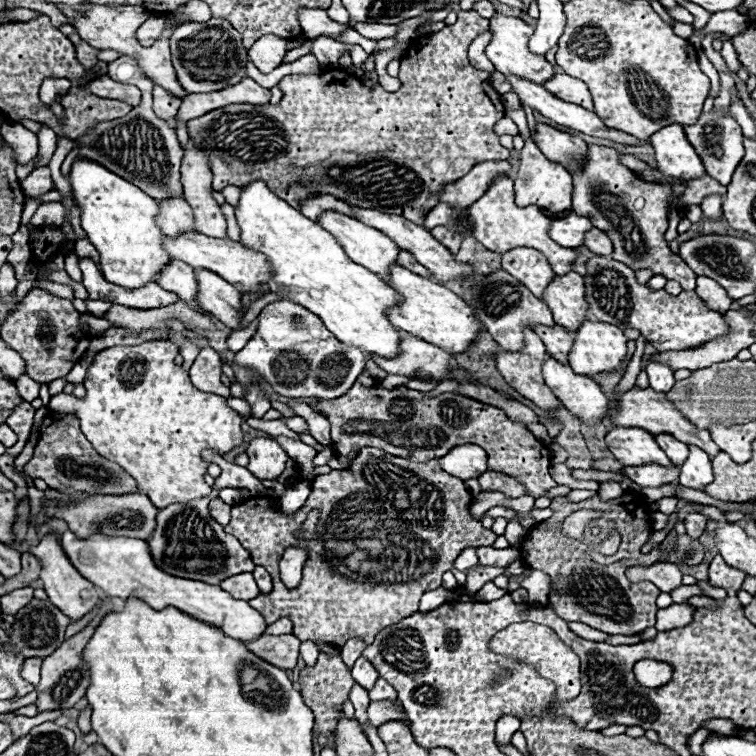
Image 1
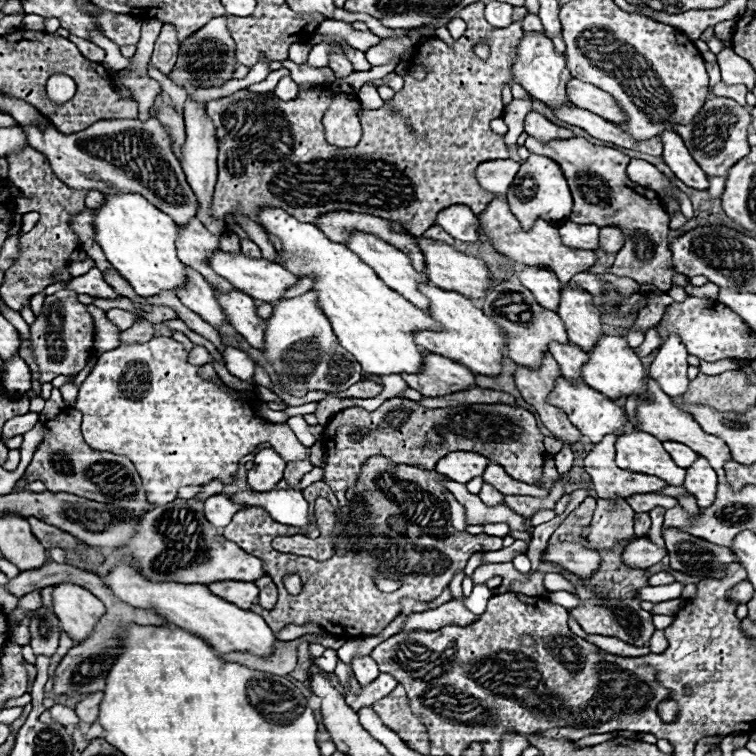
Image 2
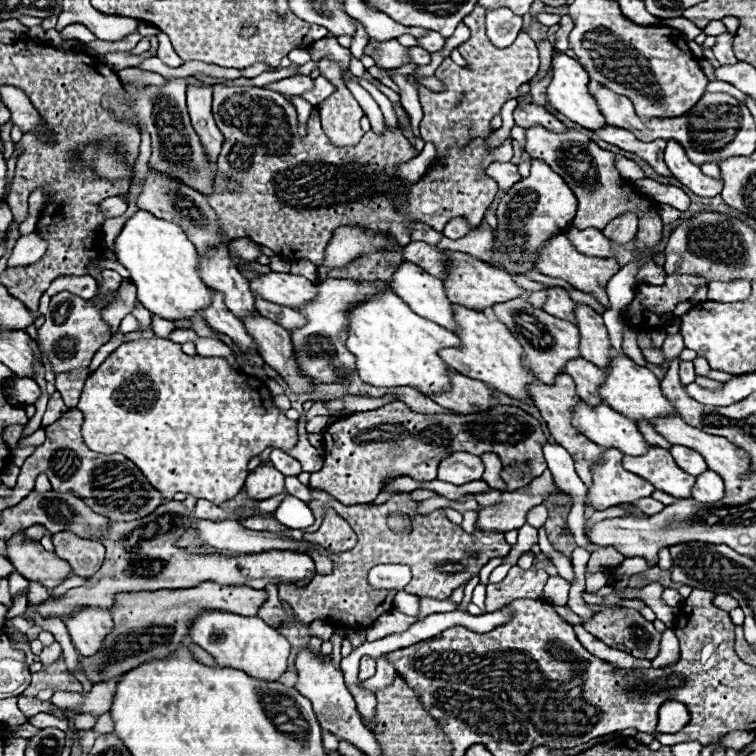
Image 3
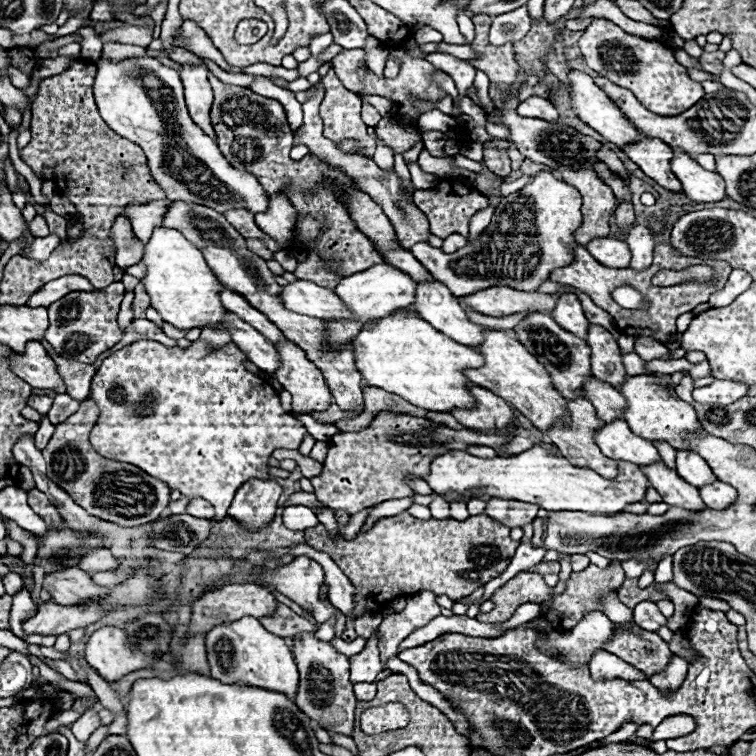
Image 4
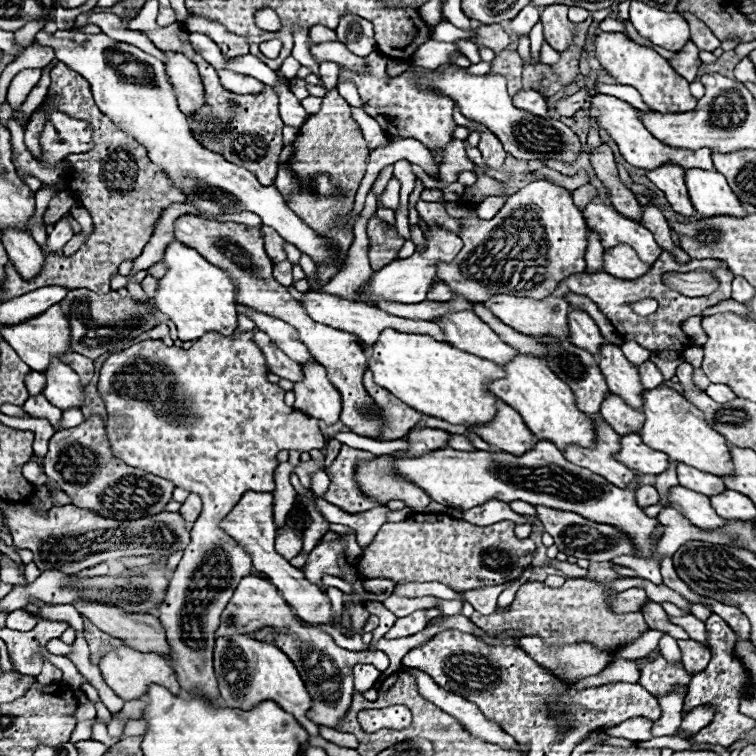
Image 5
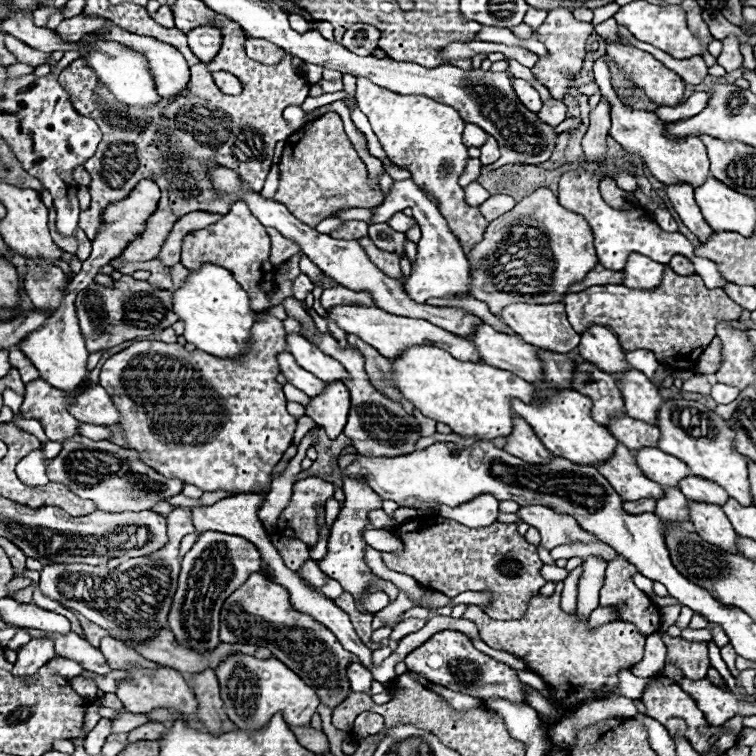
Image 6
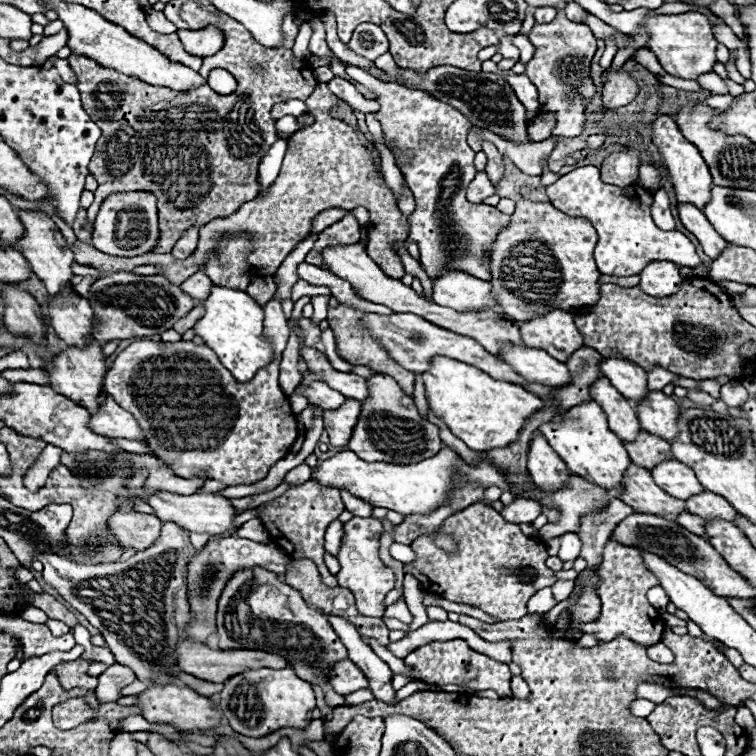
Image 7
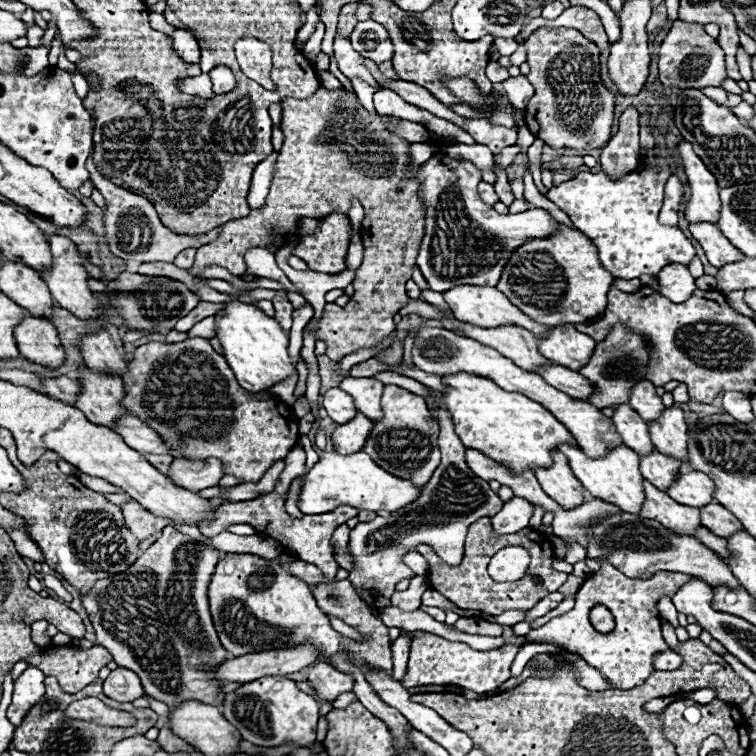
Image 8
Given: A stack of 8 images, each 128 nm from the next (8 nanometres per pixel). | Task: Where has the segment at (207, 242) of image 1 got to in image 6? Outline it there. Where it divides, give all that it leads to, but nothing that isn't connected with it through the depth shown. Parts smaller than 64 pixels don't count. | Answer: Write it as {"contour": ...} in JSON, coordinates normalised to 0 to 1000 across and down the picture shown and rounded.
{"contour":[[[447,402],[431,410],[431,423],[442,423],[447,429],[447,434],[452,434],[458,442],[471,442],[476,444],[481,452],[487,452],[489,458],[495,458],[505,471],[511,474],[524,474],[524,468],[529,468],[529,463],[534,463],[534,458],[548,458],[556,452],[571,452],[571,458],[582,458],[587,463],[593,463],[601,474],[619,474],[619,479],[632,479],[635,471],[627,460],[627,455],[616,447],[608,447],[593,437],[585,437],[563,423],[556,421],[537,421],[537,418],[524,418],[516,415],[505,407],[497,405],[468,405],[468,402]]]}

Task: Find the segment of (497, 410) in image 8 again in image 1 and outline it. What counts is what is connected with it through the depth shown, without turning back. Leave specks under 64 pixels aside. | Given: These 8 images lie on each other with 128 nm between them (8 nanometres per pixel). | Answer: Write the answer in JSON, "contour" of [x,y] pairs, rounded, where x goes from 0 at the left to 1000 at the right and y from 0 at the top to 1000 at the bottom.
{"contour":[[[333,238],[317,249],[310,283],[317,299],[317,323],[347,333],[362,357],[354,370],[360,386],[423,418],[431,434],[455,455],[511,474],[526,468],[526,437],[513,426],[511,405],[529,399],[529,392],[500,362],[466,347],[439,310],[373,262],[365,262],[349,238]]]}

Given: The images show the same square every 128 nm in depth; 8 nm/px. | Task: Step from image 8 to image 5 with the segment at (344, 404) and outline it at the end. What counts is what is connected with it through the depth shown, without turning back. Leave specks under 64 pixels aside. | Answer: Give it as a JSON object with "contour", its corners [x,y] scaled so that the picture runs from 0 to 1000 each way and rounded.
{"contour":[[[336,437],[333,450],[336,450],[339,458],[344,458],[349,474],[352,474],[352,484],[354,484],[354,489],[360,495],[365,495],[370,500],[378,500],[378,503],[386,503],[386,505],[397,503],[397,495],[399,495],[397,481],[389,479],[389,476],[384,476],[365,455],[360,455],[357,447],[349,439]]]}

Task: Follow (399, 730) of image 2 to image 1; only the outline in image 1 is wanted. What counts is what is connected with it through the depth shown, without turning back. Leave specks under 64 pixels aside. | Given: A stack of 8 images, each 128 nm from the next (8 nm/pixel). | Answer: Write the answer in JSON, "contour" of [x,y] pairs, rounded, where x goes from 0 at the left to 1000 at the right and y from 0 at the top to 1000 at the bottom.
{"contour":[[[505,926],[505,929],[489,929],[487,934],[487,958],[500,963],[503,958],[513,952],[534,952],[529,944],[521,939],[521,926]]]}

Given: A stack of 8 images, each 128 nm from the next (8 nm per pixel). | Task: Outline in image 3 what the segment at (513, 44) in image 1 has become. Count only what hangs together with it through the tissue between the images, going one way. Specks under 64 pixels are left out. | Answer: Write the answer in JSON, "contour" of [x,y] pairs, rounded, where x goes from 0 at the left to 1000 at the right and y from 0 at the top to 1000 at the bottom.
{"contour":[[[749,71],[730,74],[730,106],[722,116],[722,130],[730,143],[772,169],[799,167],[786,130],[775,119],[778,98],[772,90]]]}

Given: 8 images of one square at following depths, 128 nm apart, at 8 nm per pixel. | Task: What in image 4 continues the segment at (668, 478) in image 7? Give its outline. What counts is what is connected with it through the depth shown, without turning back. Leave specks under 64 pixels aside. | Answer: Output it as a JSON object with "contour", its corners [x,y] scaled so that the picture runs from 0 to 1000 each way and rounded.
{"contour":[[[810,556],[788,569],[788,587],[810,608],[828,608],[844,616],[873,608],[860,582],[841,577],[825,556]]]}

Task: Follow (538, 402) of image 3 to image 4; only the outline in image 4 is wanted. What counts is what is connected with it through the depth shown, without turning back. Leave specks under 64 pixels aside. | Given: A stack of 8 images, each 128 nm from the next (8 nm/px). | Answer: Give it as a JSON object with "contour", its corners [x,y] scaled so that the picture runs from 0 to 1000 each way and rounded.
{"contour":[[[762,524],[759,529],[749,529],[749,542],[751,542],[751,550],[754,550],[754,561],[735,558],[735,561],[725,569],[725,577],[728,577],[730,587],[738,590],[741,601],[743,601],[757,616],[775,619],[775,622],[786,622],[786,624],[791,624],[791,627],[799,630],[799,632],[812,632],[812,630],[817,627],[815,611],[812,611],[810,606],[799,603],[799,601],[794,598],[794,593],[788,590],[786,579],[783,579],[783,569],[788,569],[788,563],[794,563],[794,553],[788,553],[786,537],[783,537],[772,524]]]}

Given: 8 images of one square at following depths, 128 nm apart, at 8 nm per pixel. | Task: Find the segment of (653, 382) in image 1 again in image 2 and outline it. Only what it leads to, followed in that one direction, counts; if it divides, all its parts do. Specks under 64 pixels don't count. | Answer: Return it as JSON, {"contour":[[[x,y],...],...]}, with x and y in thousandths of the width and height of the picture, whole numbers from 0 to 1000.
{"contour":[[[889,444],[873,458],[873,466],[857,487],[857,497],[868,503],[884,524],[899,524],[910,513],[913,503],[907,500],[907,471],[910,466],[905,455]]]}

